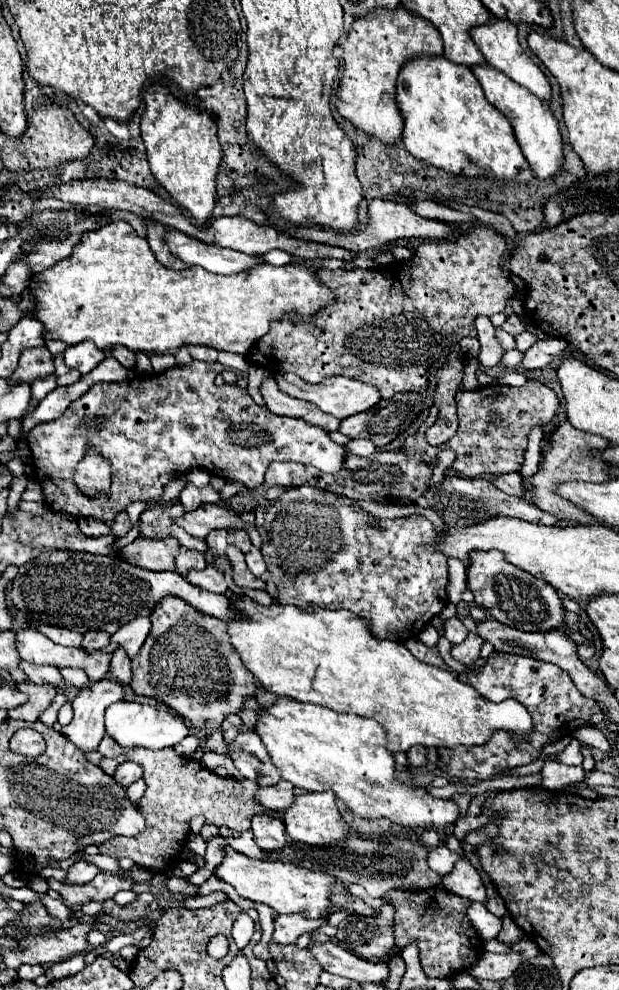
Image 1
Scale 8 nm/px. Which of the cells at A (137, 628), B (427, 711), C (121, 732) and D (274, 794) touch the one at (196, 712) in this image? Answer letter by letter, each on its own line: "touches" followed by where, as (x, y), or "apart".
A: touches (145, 639)
B: touches (242, 660)
C: touches (182, 719)
D: apart

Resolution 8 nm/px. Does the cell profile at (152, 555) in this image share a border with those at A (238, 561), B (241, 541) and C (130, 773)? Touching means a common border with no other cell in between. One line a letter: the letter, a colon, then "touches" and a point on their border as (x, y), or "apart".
A: apart
B: apart
C: apart

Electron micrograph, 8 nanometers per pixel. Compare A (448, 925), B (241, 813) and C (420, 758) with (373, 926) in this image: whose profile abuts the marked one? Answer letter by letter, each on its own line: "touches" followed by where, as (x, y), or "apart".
A: touches (393, 924)
B: apart
C: apart

